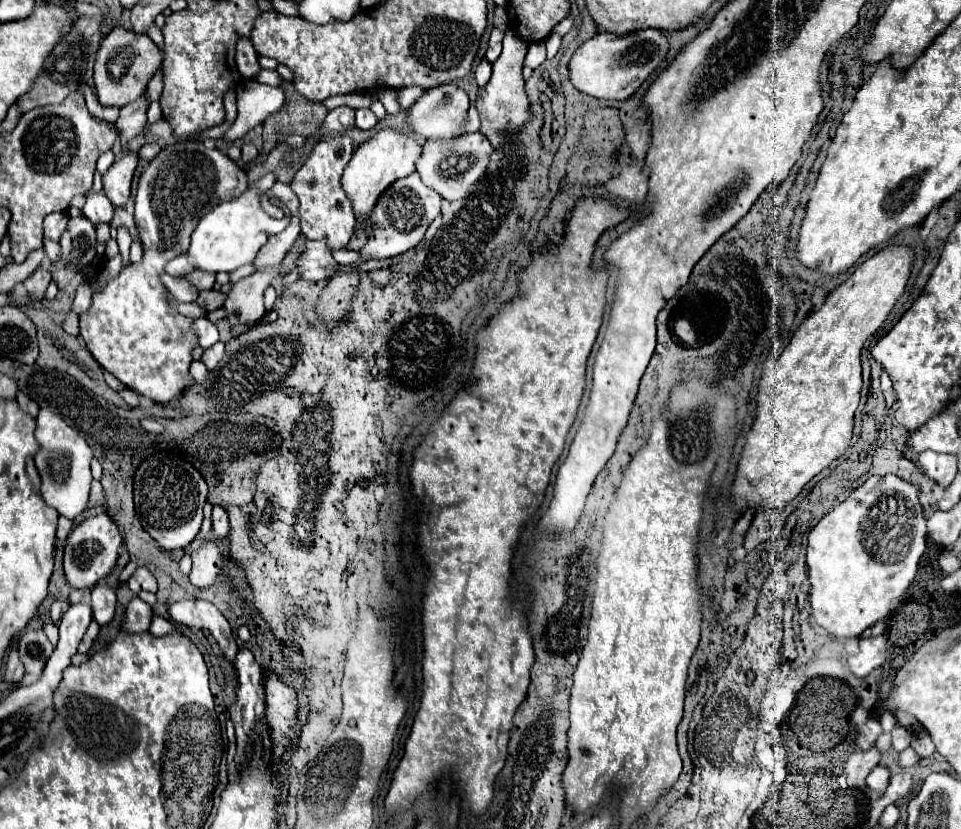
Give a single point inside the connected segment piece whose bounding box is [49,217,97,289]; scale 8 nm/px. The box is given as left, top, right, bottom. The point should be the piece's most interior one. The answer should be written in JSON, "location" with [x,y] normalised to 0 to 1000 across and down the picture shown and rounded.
{"location":[80,293]}

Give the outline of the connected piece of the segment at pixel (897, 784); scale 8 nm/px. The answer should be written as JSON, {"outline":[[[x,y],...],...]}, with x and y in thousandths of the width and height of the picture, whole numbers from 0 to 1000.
{"outline":[[[931,932],[927,937],[927,945],[925,945],[923,954],[921,954],[921,971],[944,961],[948,949],[950,949],[950,937],[946,932]]]}

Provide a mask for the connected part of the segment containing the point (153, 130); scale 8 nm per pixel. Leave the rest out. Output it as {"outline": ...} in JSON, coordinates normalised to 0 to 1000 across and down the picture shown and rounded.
{"outline":[[[165,146],[165,148],[159,151],[159,153],[151,153],[151,160],[157,160],[157,163],[168,165],[168,168],[172,168],[172,170],[182,170],[182,165],[180,165],[180,160],[178,160],[178,153],[176,153],[172,146]]]}

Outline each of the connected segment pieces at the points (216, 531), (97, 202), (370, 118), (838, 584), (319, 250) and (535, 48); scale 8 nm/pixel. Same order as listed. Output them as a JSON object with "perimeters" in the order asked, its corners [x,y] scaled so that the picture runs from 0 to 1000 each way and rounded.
{"perimeters":[[[[222,612],[222,621],[220,621],[220,636],[222,636],[222,645],[224,648],[234,648],[238,643],[238,624],[236,624],[236,616],[232,612]]],[[[93,233],[91,235],[91,245],[86,250],[86,259],[97,269],[113,269],[118,264],[118,247],[113,245],[113,240],[105,233]]],[[[371,131],[371,153],[374,156],[388,156],[392,148],[392,141],[384,131]]],[[[933,573],[904,575],[875,609],[863,616],[842,643],[840,686],[844,701],[844,744],[852,756],[873,771],[894,768],[902,756],[908,756],[927,739],[927,727],[944,713],[944,703],[950,703],[956,674],[965,660],[960,612],[954,600],[944,597],[942,583],[938,583],[940,592],[935,595],[933,580],[938,580]]],[[[317,291],[317,300],[309,312],[311,334],[334,339],[347,332],[351,322],[357,322],[347,315],[344,303],[334,291]]],[[[567,52],[550,54],[550,62],[548,62],[548,69],[546,69],[544,78],[553,81],[553,83],[559,83],[565,74],[567,74]]]]}

